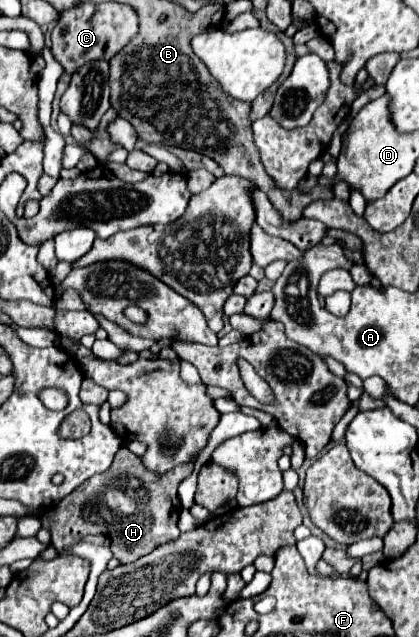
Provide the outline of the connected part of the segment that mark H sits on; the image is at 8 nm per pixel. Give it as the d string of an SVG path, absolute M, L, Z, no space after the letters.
M121 447L113 459L113 467L105 475L93 475L61 503L41 515L41 523L51 529L51 543L61 553L83 539L85 535L103 533L111 539L111 549L121 563L133 563L143 555L149 555L163 543L179 537L177 519L181 501L177 497L179 483L193 473L193 463L181 465L163 477L147 471L139 457Z

